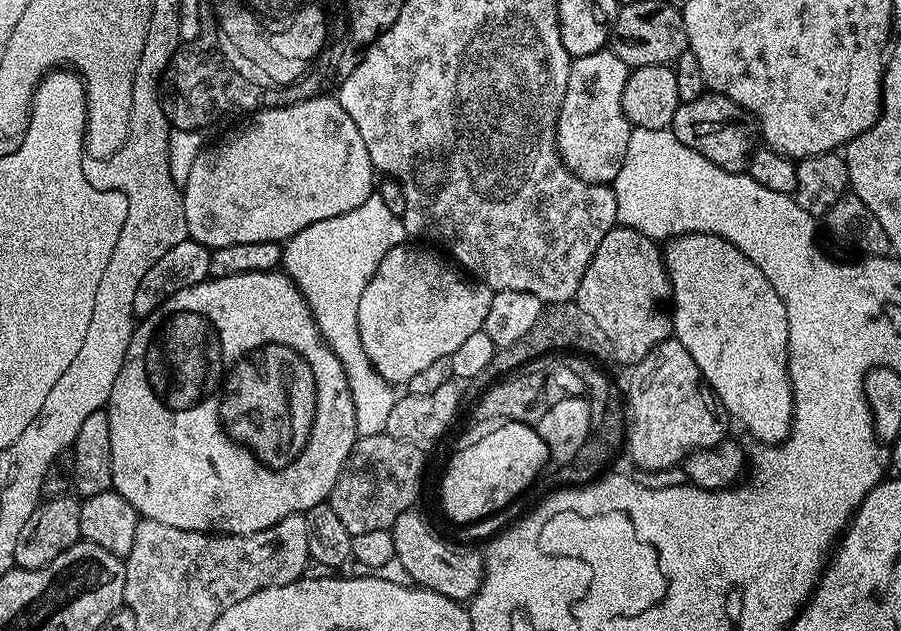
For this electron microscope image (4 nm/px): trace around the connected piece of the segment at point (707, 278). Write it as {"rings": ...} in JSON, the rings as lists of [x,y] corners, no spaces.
{"rings":[[[687,232],[685,236],[674,236],[663,245],[662,255],[664,258],[664,268],[668,272],[668,281],[672,287],[672,299],[670,301],[670,311],[672,313],[672,332],[674,339],[682,342],[686,346],[690,358],[698,366],[701,377],[705,384],[711,388],[712,393],[720,400],[720,405],[733,421],[736,420],[753,436],[760,440],[761,445],[779,444],[788,436],[788,431],[792,428],[792,383],[788,377],[788,323],[786,322],[786,306],[782,306],[782,298],[778,298],[778,290],[770,286],[766,274],[742,250],[738,250],[731,244],[725,236],[715,236],[709,232]]]}

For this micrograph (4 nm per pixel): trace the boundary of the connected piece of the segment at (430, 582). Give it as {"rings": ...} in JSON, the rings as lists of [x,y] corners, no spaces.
{"rings":[[[416,510],[398,514],[392,523],[391,534],[394,538],[396,559],[406,566],[413,585],[428,588],[451,600],[471,601],[484,581],[484,558],[475,547],[464,542],[444,541]]]}

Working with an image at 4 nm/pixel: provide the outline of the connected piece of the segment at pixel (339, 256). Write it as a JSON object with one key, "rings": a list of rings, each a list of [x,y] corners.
{"rings":[[[373,194],[362,202],[362,206],[346,210],[346,214],[298,230],[298,234],[283,245],[283,271],[295,282],[296,289],[308,303],[320,336],[338,362],[342,362],[354,398],[357,437],[385,434],[390,410],[394,410],[398,399],[397,389],[374,370],[370,358],[366,358],[366,350],[362,350],[362,338],[358,334],[358,302],[362,302],[362,290],[366,290],[366,282],[370,282],[378,270],[378,262],[405,240],[403,219],[389,211],[380,196]]]}

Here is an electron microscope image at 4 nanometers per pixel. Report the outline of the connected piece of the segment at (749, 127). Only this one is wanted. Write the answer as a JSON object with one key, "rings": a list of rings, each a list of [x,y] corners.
{"rings":[[[711,90],[694,98],[694,102],[686,102],[674,110],[674,118],[670,130],[682,142],[682,146],[690,146],[698,154],[702,154],[714,166],[727,172],[744,172],[752,153],[758,148],[758,125],[755,116],[738,102]]]}

